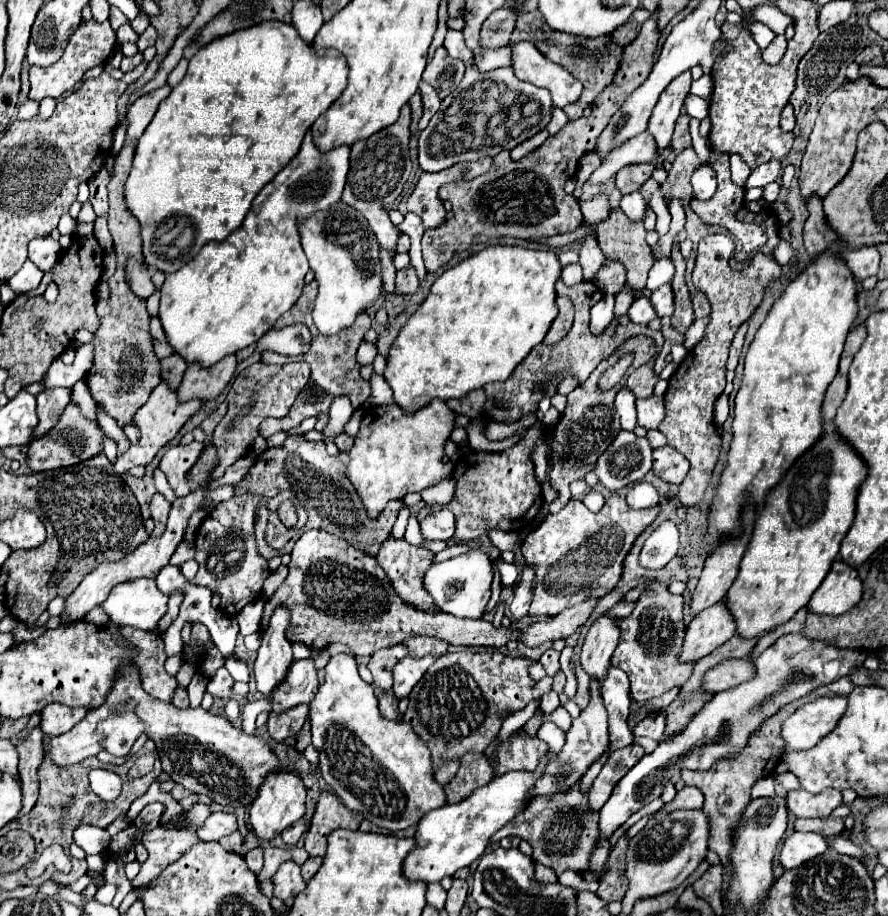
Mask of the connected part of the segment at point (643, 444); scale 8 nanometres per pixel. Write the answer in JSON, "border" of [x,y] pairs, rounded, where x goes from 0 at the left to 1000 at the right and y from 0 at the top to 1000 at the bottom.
{"border":[[[698,469],[687,489],[673,498],[669,507],[669,517],[673,526],[687,535],[696,537],[707,528],[714,528],[734,513],[734,489],[727,478],[716,478],[714,472]]]}

